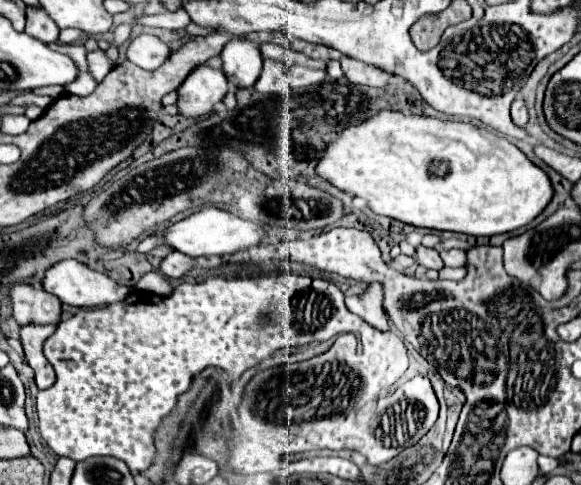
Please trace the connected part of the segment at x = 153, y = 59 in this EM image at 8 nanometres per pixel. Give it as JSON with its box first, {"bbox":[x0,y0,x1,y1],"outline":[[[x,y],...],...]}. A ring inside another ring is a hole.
{"bbox":[126,34,172,70],"outline":[[[140,34],[130,42],[126,50],[126,58],[144,70],[156,70],[164,62],[164,58],[168,58],[170,52],[172,52],[170,46],[166,46],[156,36]]]}

